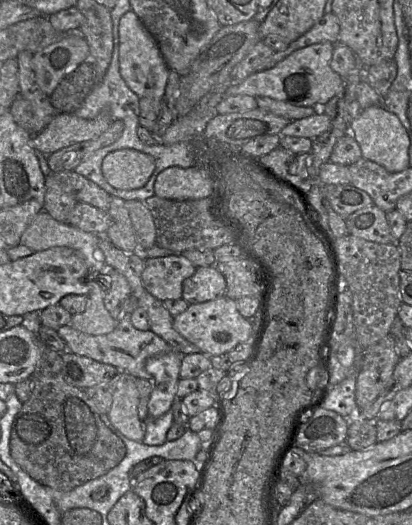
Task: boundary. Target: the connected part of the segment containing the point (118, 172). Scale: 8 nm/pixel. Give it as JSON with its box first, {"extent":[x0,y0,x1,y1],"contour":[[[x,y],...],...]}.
{"extent":[101,148,155,190],"contour":[[[123,148],[107,154],[101,166],[107,182],[119,190],[143,187],[155,170],[155,158],[135,149]]]}

